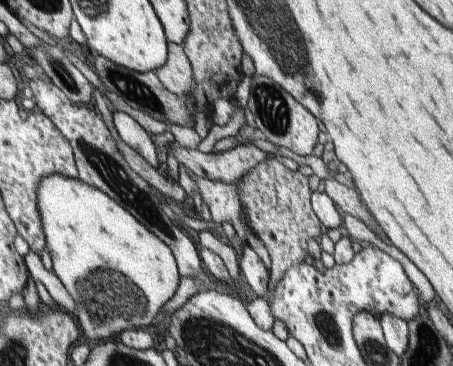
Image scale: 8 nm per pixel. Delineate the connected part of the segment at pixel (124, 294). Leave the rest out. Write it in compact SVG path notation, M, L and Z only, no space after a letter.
M51 174L39 179L36 187L36 202L51 261L50 269L59 277L61 283L76 302L77 317L81 322L79 327L85 331L85 336L89 338L89 341L115 341L115 337L119 337L123 330L151 329L151 325L155 325L155 321L159 321L159 313L163 313L163 309L167 309L167 305L171 305L171 301L175 301L175 293L179 293L179 285L183 285L183 276L182 273L179 273L178 260L174 257L174 252L170 246L158 234L147 229L147 226L144 226L134 214L124 206L119 205L109 194L103 193L102 189L89 185L78 177L70 178L63 174Z

